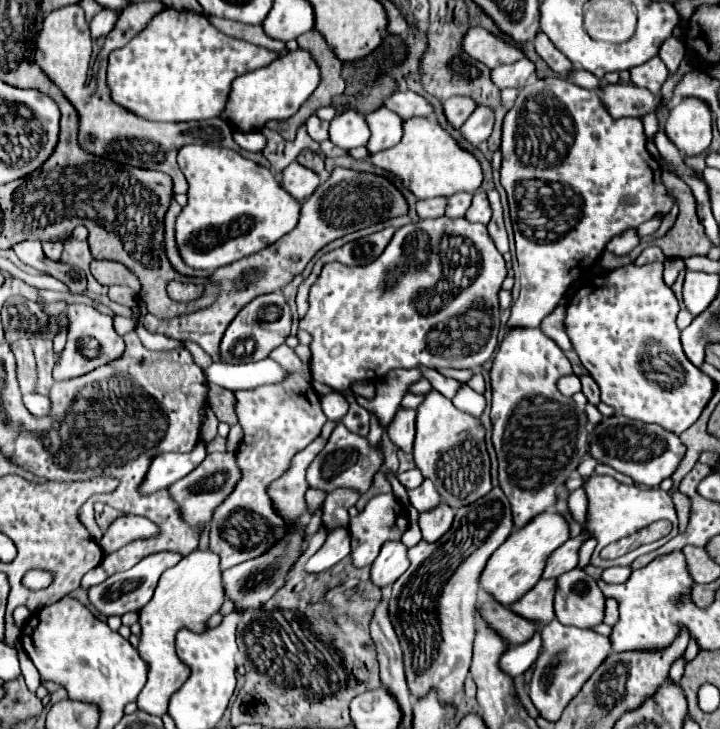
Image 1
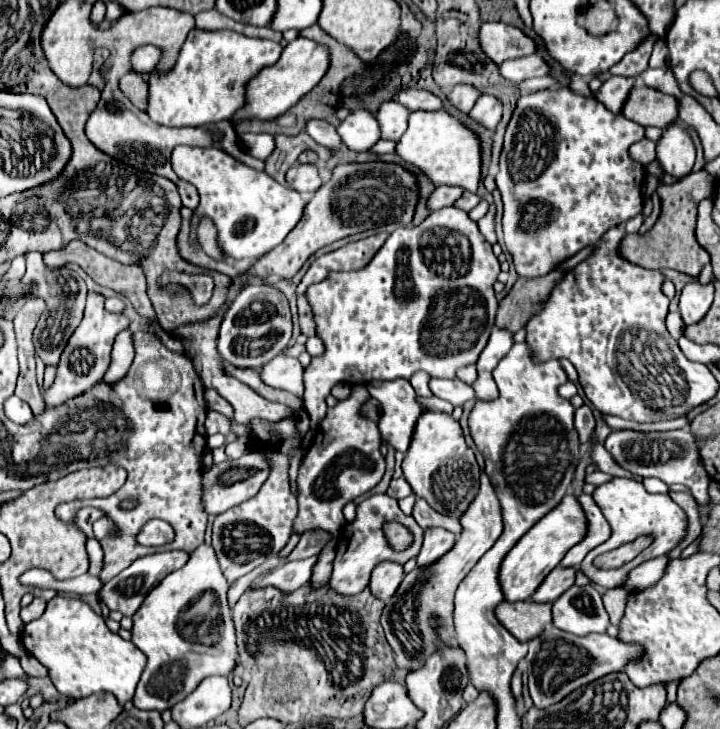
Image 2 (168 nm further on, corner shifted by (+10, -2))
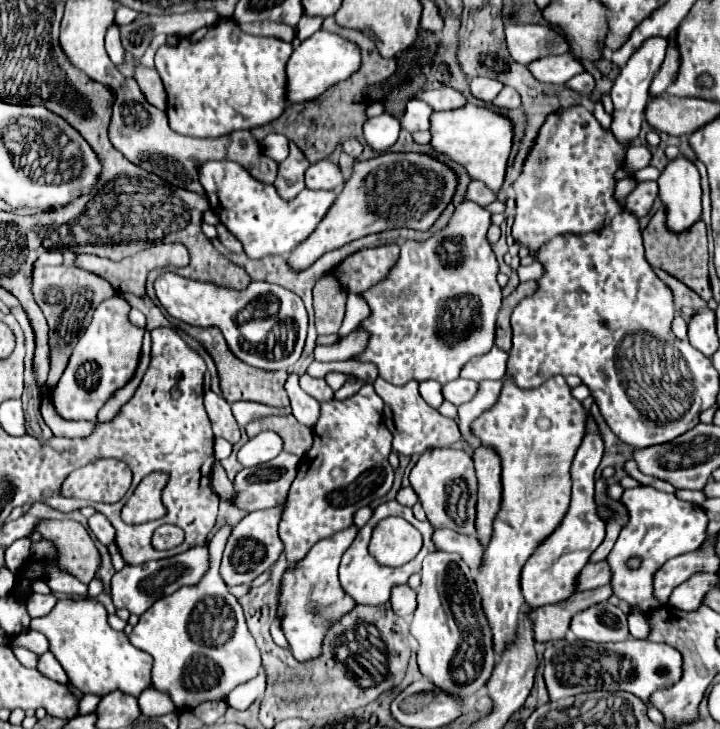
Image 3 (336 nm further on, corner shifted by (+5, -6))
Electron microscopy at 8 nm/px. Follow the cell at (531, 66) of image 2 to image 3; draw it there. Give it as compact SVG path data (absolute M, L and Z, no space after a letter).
M561 54L561 56L545 56L543 60L535 60L529 70L533 70L533 76L541 82L549 84L565 84L573 76L585 72L585 66L579 58L573 54Z

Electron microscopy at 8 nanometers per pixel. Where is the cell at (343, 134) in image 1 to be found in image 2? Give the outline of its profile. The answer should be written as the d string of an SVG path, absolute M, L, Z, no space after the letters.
M356 110L348 114L336 126L336 132L342 138L342 144L354 152L366 152L380 140L380 128L368 110Z

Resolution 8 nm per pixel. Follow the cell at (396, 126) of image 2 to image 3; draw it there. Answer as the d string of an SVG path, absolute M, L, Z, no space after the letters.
M415 98L415 100L409 100L407 110L405 110L405 116L401 118L401 124L409 132L429 130L431 128L431 120L429 120L431 114L433 114L433 108L427 102Z

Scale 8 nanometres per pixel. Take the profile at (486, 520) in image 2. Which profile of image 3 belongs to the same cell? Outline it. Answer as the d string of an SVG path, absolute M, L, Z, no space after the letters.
M491 446L473 450L477 474L477 536L487 546L493 530L493 520L501 506L501 458Z

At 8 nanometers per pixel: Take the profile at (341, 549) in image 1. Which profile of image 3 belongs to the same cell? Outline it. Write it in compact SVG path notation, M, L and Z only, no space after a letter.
M279 617L273 622L273 624L270 627L271 636L273 638L273 641L283 647L287 648L289 646L288 641L286 640L282 630L281 630L281 623L279 620Z

